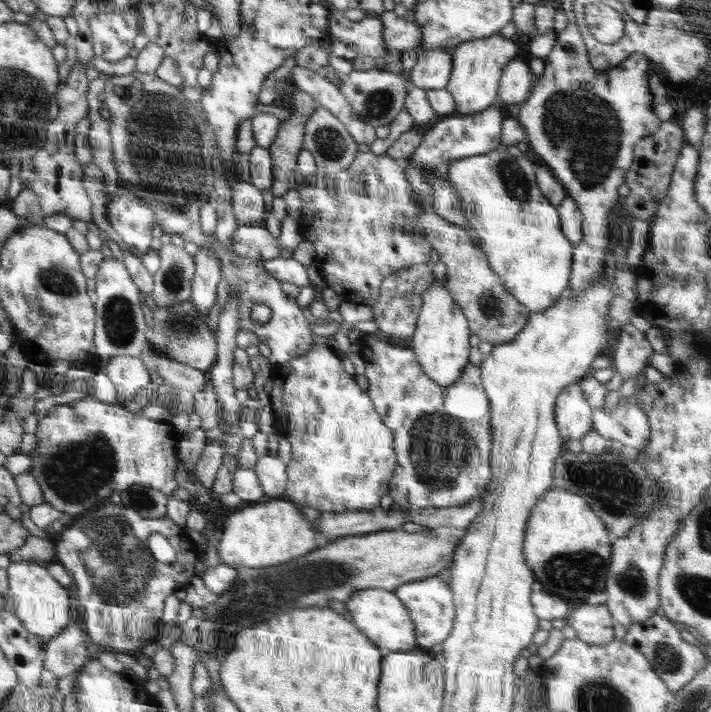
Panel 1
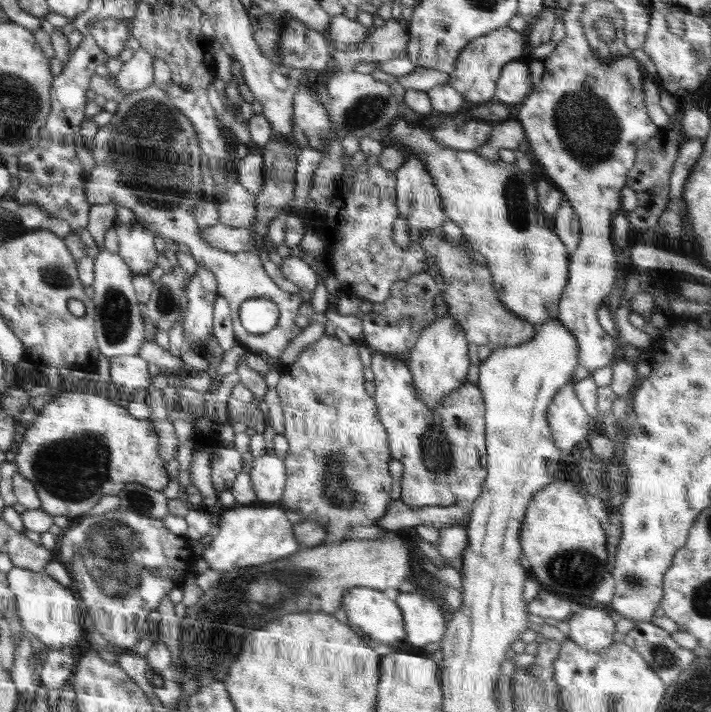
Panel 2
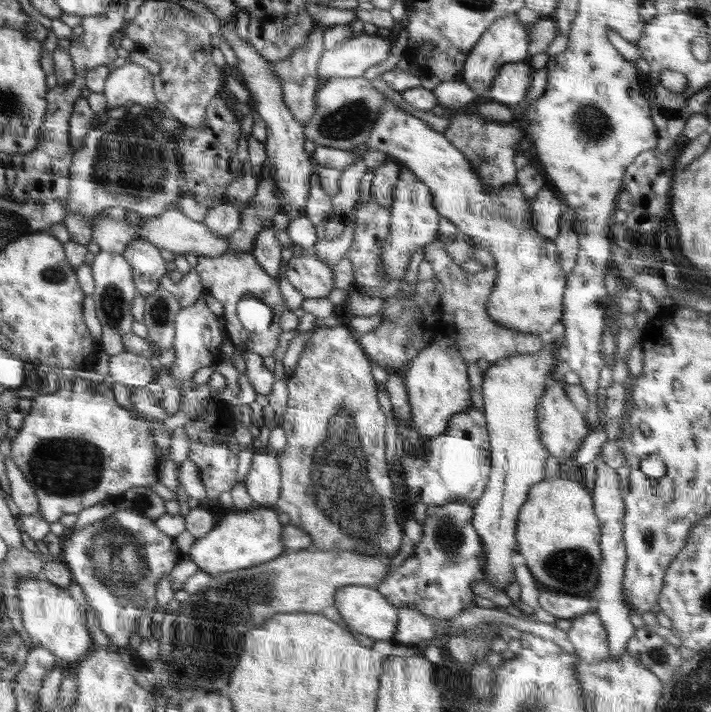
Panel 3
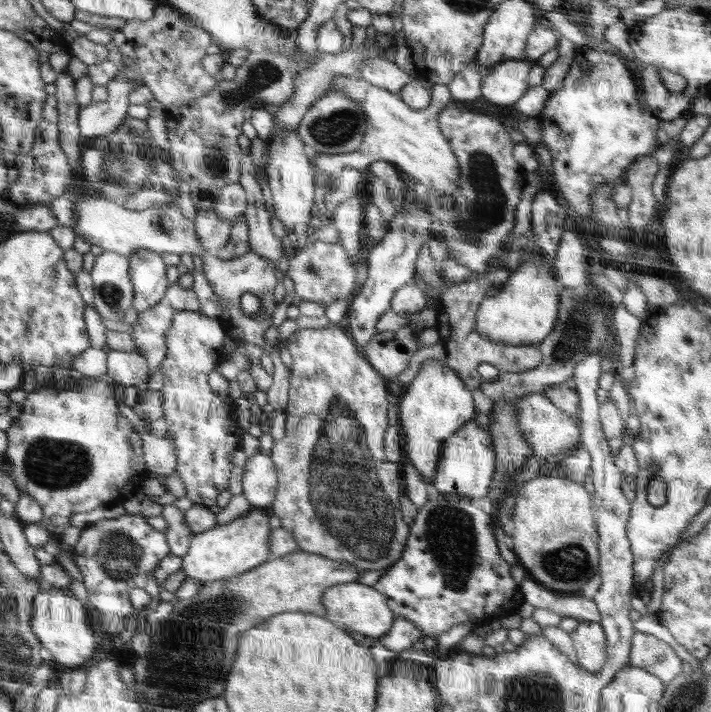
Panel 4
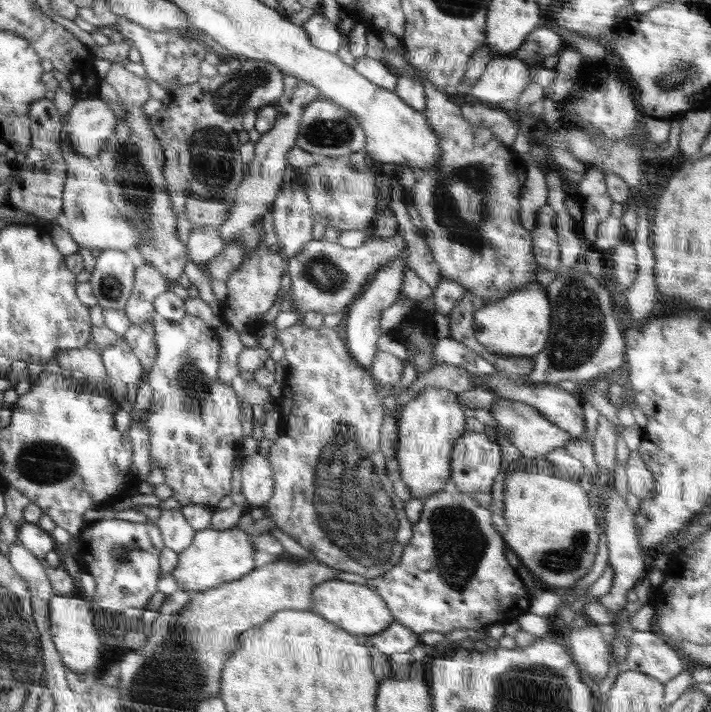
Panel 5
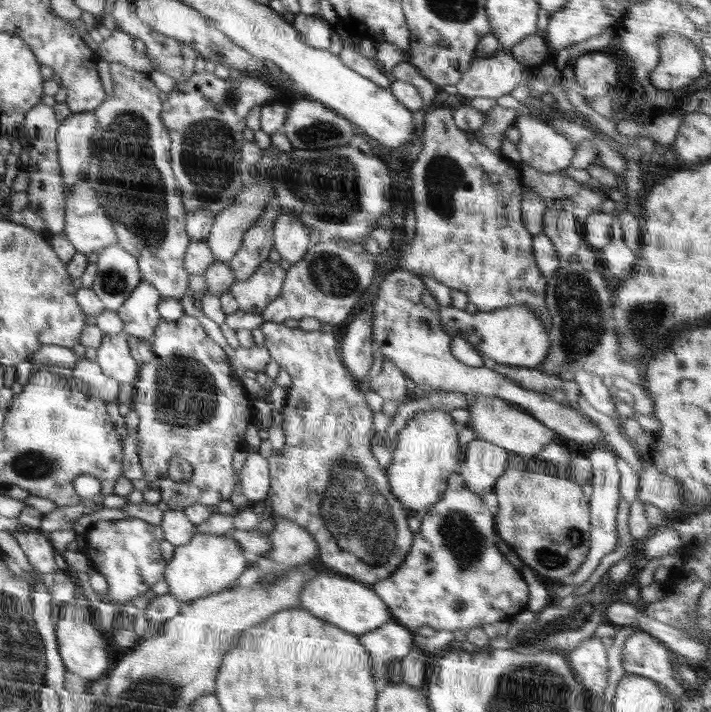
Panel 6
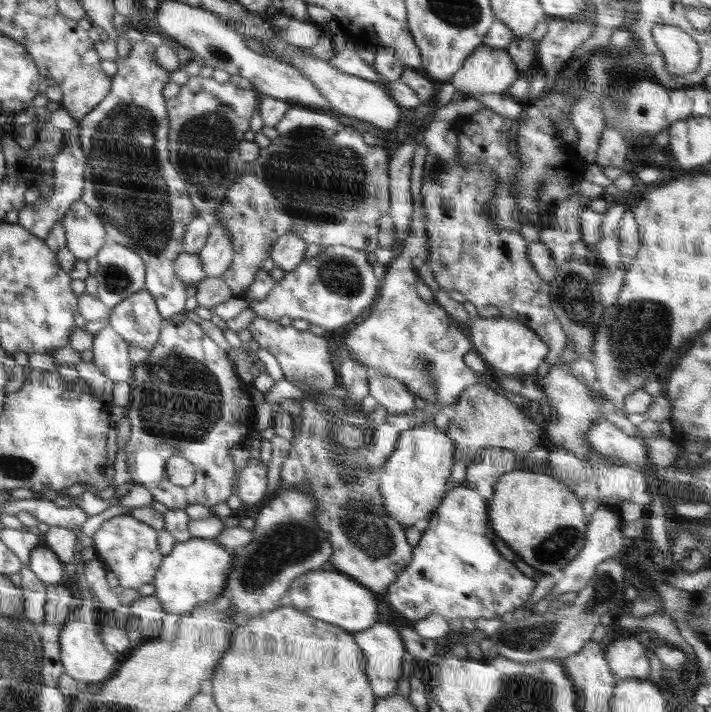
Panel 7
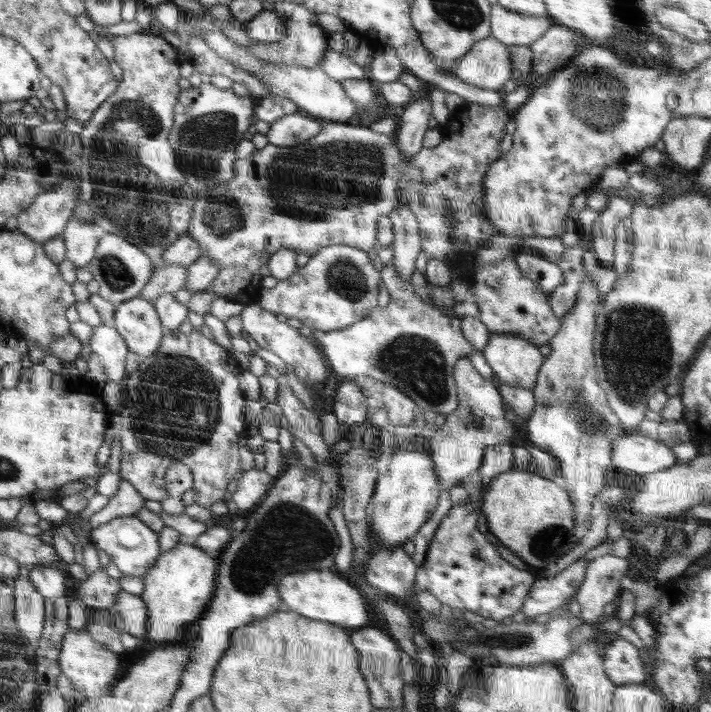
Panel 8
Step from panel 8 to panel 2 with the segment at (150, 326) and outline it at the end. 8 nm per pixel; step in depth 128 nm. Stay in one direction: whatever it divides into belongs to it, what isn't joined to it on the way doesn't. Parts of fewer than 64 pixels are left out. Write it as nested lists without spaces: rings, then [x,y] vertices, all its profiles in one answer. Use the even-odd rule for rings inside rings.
[[[137,217],[131,223],[119,223],[116,226],[120,255],[138,276],[151,276],[155,273],[158,251],[154,247],[154,234],[146,223]]]

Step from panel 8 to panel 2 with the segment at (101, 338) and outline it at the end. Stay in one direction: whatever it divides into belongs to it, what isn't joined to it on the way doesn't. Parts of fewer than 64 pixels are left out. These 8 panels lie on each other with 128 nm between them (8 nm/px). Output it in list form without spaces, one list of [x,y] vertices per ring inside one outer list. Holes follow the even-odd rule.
[[[138,354],[114,356],[110,360],[110,379],[114,385],[128,388],[149,388],[153,376],[148,371],[148,362]]]

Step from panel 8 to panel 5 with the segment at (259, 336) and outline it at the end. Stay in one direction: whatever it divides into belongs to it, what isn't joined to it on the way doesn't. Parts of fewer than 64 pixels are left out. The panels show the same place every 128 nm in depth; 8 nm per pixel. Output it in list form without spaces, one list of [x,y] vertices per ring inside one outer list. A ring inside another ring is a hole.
[[[297,322],[285,330],[278,330],[274,326],[272,326],[272,330],[274,330],[276,340],[280,340],[280,344],[284,346],[284,358],[288,362],[285,382],[287,401],[277,405],[280,413],[280,437],[272,443],[267,457],[274,474],[274,490],[270,500],[264,506],[266,515],[274,521],[276,528],[294,538],[300,546],[309,550],[319,562],[338,571],[360,574],[367,579],[382,576],[382,574],[398,564],[404,547],[412,538],[413,525],[407,520],[407,515],[404,511],[405,501],[394,493],[394,487],[392,486],[392,481],[388,478],[385,466],[386,458],[381,452],[380,428],[383,423],[383,417],[387,412],[386,407],[375,392],[375,389],[379,386],[373,380],[370,370],[358,366],[358,362],[350,356],[348,346],[338,335],[336,327],[330,328],[322,325],[316,328],[308,328],[303,322]]]

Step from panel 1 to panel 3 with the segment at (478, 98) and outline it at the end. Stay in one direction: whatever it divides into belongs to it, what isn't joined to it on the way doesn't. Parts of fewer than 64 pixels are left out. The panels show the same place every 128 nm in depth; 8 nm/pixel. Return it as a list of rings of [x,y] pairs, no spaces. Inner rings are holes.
[[[516,13],[496,19],[486,29],[486,32],[483,32],[474,49],[468,54],[458,79],[468,83],[468,87],[476,93],[476,98],[488,96],[488,89],[492,87],[502,66],[508,63],[525,62],[530,57],[527,52],[529,31],[529,26],[522,23]]]

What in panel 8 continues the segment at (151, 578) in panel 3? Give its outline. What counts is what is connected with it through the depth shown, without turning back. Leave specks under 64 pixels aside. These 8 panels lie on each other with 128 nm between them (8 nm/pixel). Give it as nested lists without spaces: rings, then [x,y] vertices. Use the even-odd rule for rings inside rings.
[[[123,516],[92,530],[90,543],[96,548],[104,550],[108,554],[110,562],[114,562],[123,575],[142,578],[162,554],[158,538],[159,534],[148,528],[136,516]]]

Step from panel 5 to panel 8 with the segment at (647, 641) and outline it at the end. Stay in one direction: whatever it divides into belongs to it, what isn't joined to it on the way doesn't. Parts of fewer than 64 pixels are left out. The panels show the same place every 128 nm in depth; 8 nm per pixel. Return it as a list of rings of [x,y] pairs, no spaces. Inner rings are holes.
[[[622,637],[606,646],[603,670],[615,685],[641,684],[647,671],[636,646]]]

